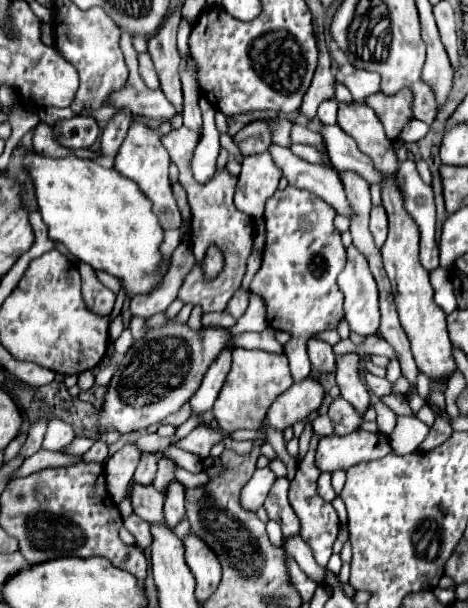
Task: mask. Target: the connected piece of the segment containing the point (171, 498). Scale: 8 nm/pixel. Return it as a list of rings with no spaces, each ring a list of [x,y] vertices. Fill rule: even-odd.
[[[173,478],[163,494],[165,494],[165,518],[169,528],[173,528],[181,518],[185,518],[185,508],[183,508],[185,486],[177,478]]]

